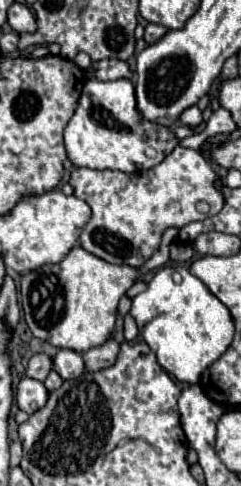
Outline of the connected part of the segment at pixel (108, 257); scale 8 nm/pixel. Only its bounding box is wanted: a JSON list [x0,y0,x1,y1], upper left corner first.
[70,146,224,268]

